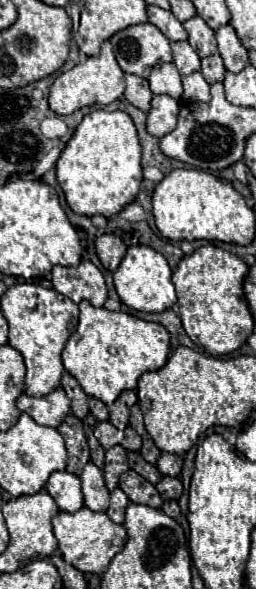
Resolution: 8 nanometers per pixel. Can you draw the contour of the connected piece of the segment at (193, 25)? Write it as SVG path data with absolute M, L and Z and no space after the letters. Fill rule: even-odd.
M193 16L187 22L183 22L187 34L189 34L189 44L193 46L193 50L205 58L217 52L217 42L215 42L215 32L205 24L205 20L201 16Z

